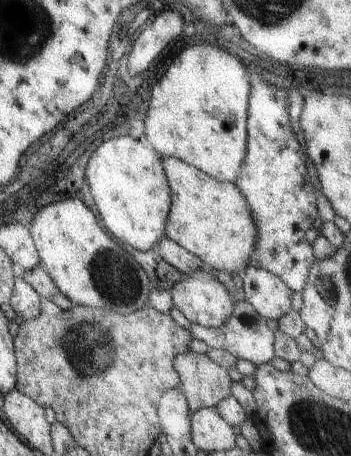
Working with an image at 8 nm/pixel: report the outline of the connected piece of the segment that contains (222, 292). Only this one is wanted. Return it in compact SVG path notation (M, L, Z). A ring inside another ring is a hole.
M204 268L177 279L168 293L172 305L177 307L181 315L202 327L220 327L232 313L234 302L223 282L210 276Z

